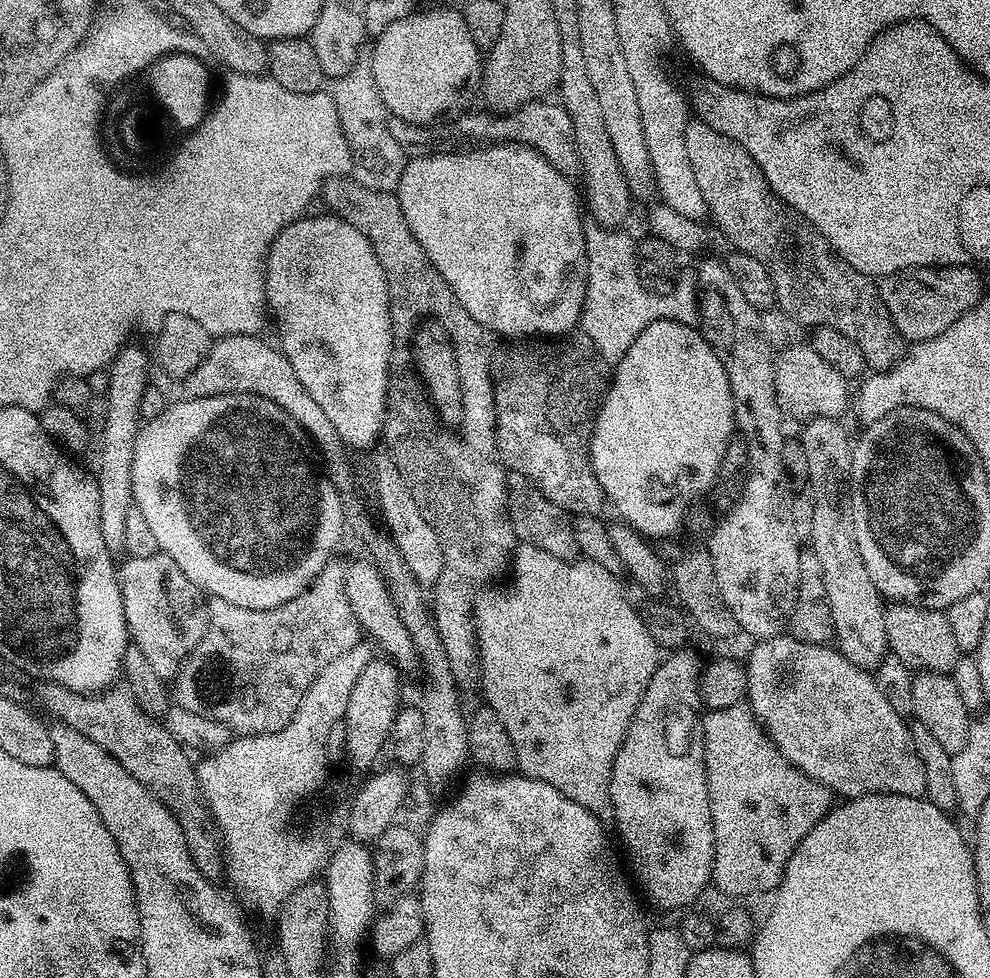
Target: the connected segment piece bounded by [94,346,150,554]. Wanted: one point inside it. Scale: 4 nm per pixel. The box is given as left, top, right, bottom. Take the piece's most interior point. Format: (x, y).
(128, 374)

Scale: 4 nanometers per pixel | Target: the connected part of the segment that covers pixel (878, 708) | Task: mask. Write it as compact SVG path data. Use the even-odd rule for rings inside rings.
M777 634L761 639L760 644L746 659L748 671L748 693L747 703L750 705L756 719L764 726L765 732L775 742L776 748L789 760L798 770L802 770L808 776L812 776L820 784L826 785L833 794L845 798L854 796L869 796L879 792L889 792L899 796L923 797L926 792L926 773L923 769L922 758L918 756L915 742L912 740L912 729L909 721L890 706L886 694L877 686L875 679L865 669L854 666L842 653L832 646L822 644L807 644L801 640L795 640L790 634Z

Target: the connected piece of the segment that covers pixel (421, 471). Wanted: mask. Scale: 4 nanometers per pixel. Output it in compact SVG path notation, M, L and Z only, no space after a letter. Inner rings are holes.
M334 176L324 184L322 200L332 207L329 209L335 215L354 226L354 230L361 232L366 242L370 242L370 246L374 246L374 254L378 254L382 274L386 274L392 323L392 353L388 363L388 389L384 399L386 409L382 425L382 444L391 456L394 466L398 466L398 474L402 474L414 502L418 502L422 518L426 518L426 522L434 526L434 534L438 534L438 542L442 542L442 574L438 574L438 582L434 585L433 592L436 593L433 596L431 593L430 596L430 611L436 621L436 629L442 638L442 646L446 650L446 658L450 662L450 670L457 685L461 689L477 687L480 684L480 646L474 623L474 597L483 593L491 585L488 584L491 580L496 580L503 572L505 575L509 571L510 561L518 547L508 517L506 469L500 461L500 455L496 453L496 403L492 385L493 337L488 329L482 326L482 322L466 314L466 306L462 306L462 302L454 298L454 290L446 286L446 278L442 278L442 274L434 270L430 258L426 258L426 250L422 250L414 234L410 234L410 226L406 226L402 206L395 194L370 190L359 184L355 178ZM425 318L431 318L435 323L441 324L454 346L464 407L464 437L461 440L451 436L448 433L451 431L442 426L436 409L432 407L432 401L428 399L414 371L412 335Z

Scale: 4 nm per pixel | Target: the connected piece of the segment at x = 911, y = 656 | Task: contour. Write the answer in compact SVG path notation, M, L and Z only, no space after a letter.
M892 602L887 605L886 638L888 651L898 657L907 668L921 672L951 673L962 653L958 642L954 642L954 633L943 611L935 608L920 608L916 604Z

